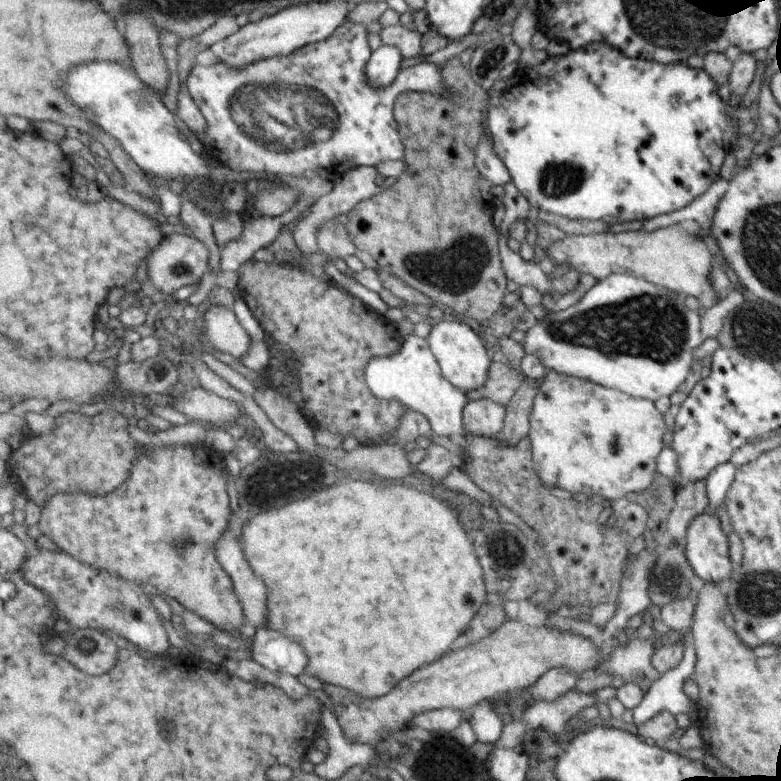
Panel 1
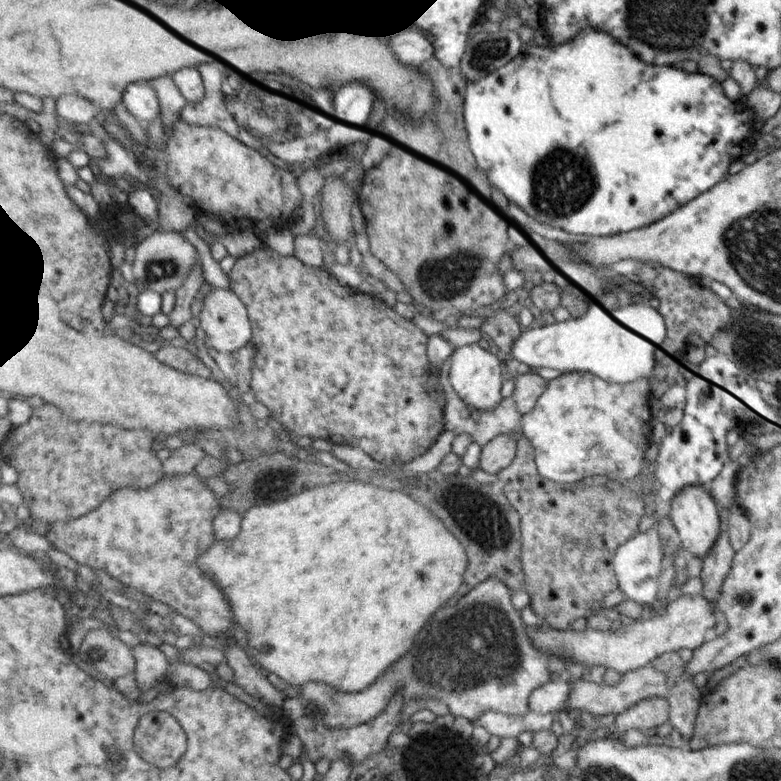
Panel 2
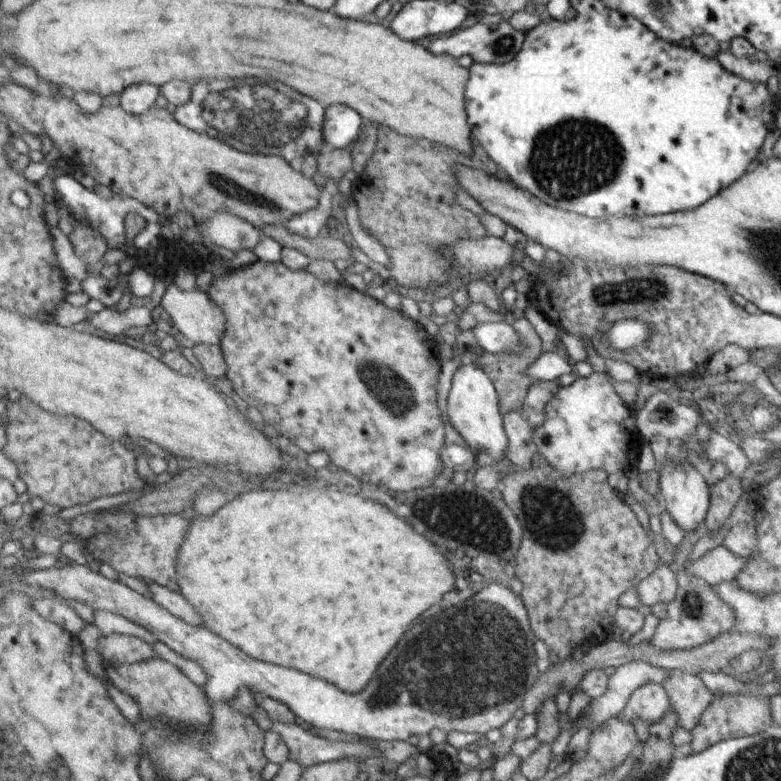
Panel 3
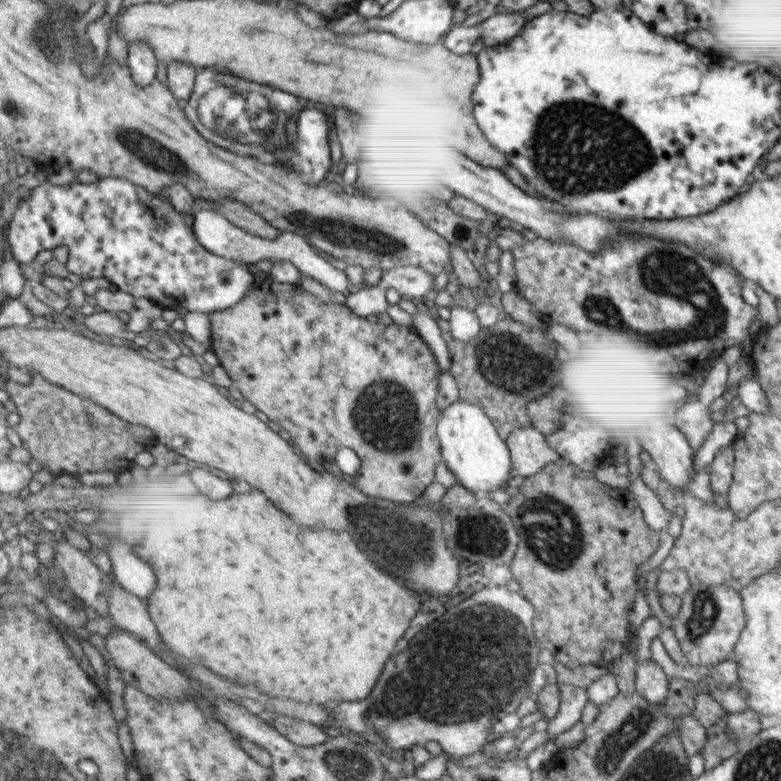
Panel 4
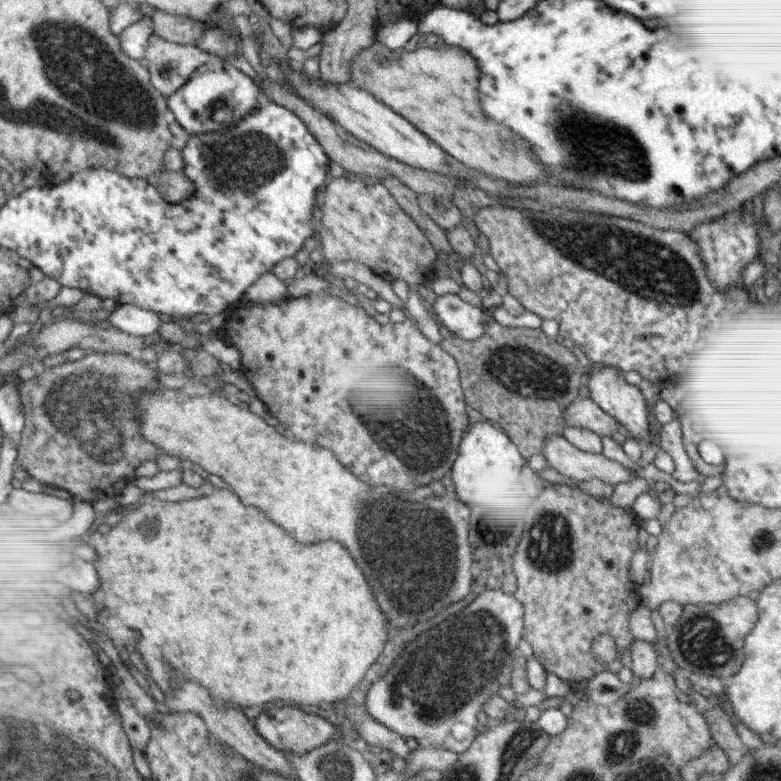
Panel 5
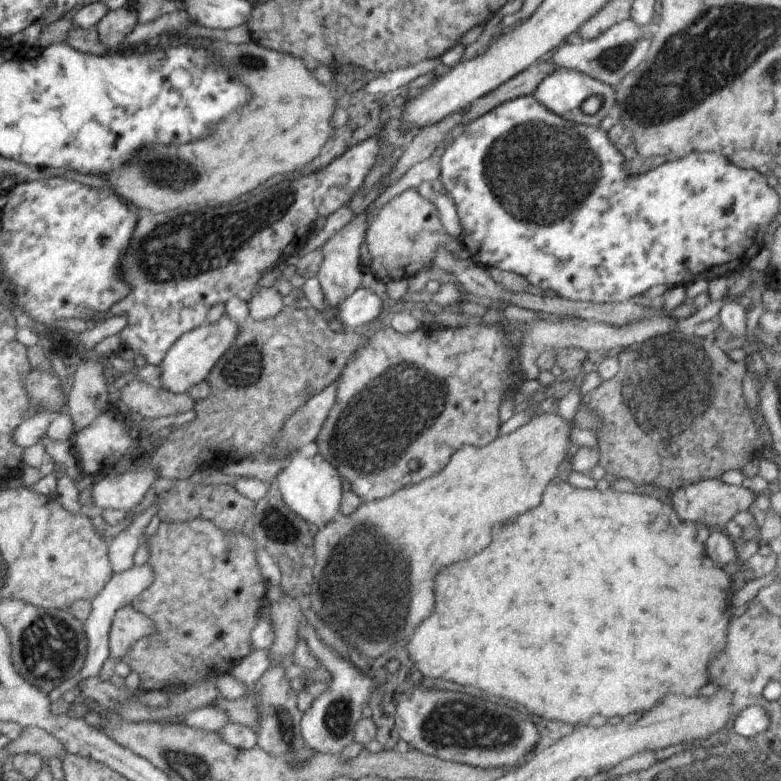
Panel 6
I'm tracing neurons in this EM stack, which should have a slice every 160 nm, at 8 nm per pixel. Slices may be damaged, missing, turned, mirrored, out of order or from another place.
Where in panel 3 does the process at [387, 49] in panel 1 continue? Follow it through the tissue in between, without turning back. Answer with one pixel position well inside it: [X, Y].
[342, 126]

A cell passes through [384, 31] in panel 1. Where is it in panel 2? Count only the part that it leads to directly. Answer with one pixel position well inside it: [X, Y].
[410, 47]

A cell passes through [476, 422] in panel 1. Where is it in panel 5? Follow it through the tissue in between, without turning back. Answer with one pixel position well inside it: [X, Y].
[563, 457]

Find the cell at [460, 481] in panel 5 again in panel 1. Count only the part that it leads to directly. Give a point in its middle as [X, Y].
[462, 360]

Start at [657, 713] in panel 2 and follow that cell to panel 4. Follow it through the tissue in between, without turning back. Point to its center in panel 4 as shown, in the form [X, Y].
[650, 681]

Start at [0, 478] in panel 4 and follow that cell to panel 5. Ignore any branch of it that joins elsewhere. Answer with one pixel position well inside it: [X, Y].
[37, 505]

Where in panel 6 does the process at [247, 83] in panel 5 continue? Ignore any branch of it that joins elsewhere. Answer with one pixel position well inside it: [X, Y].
[562, 92]

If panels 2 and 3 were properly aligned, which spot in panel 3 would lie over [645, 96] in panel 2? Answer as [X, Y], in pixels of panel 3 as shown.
[649, 84]

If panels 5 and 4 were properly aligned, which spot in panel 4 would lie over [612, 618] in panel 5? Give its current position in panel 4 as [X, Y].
[620, 617]

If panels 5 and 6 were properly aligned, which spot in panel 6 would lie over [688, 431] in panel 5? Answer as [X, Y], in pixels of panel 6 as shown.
[89, 426]

